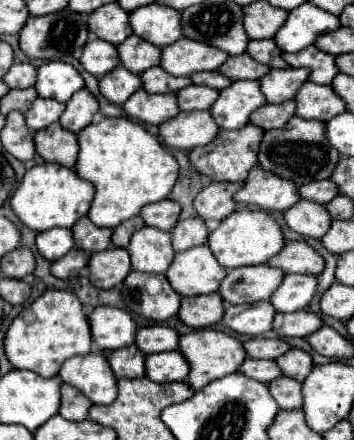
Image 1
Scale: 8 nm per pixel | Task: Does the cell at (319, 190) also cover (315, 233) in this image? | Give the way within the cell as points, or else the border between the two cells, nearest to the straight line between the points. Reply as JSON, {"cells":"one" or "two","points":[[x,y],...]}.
{"cells":"two","points":[[301,198],[326,206]]}

